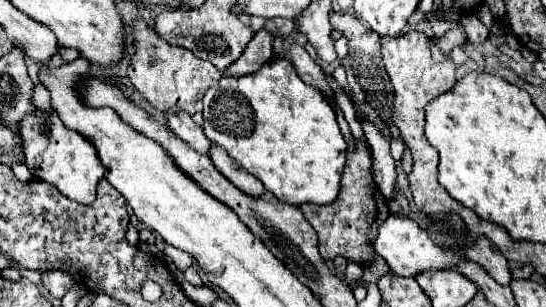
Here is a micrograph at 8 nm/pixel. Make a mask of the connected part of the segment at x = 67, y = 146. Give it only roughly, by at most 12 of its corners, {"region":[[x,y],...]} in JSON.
{"region":[[56,110],[18,124],[28,170],[92,204],[106,176],[94,144]]}

